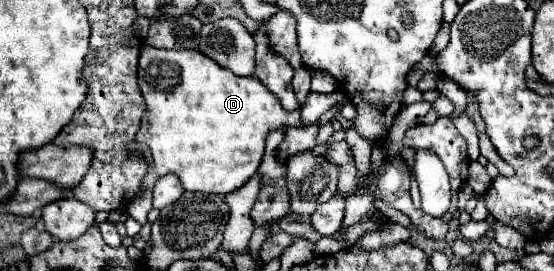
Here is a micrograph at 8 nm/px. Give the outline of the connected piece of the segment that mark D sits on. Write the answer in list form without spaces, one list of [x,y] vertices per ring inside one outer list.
[[[148,45],[142,47],[140,51],[140,65],[138,65],[138,83],[140,83],[140,89],[142,89],[142,95],[146,99],[146,111],[142,115],[142,125],[138,129],[138,135],[136,135],[136,141],[144,141],[148,147],[150,147],[150,153],[152,153],[152,167],[148,169],[146,177],[142,179],[140,183],[140,189],[146,191],[146,189],[152,189],[154,183],[158,181],[158,177],[162,175],[168,175],[168,173],[174,173],[180,181],[182,181],[182,187],[186,191],[202,191],[202,193],[218,193],[218,195],[228,195],[236,189],[240,189],[258,169],[260,165],[260,157],[264,153],[264,137],[272,131],[272,129],[278,129],[282,125],[286,125],[286,111],[282,109],[280,101],[260,83],[256,81],[256,77],[238,77],[234,75],[232,71],[226,71],[224,67],[216,65],[212,59],[204,57],[200,51],[164,51],[164,49],[152,49]]]

